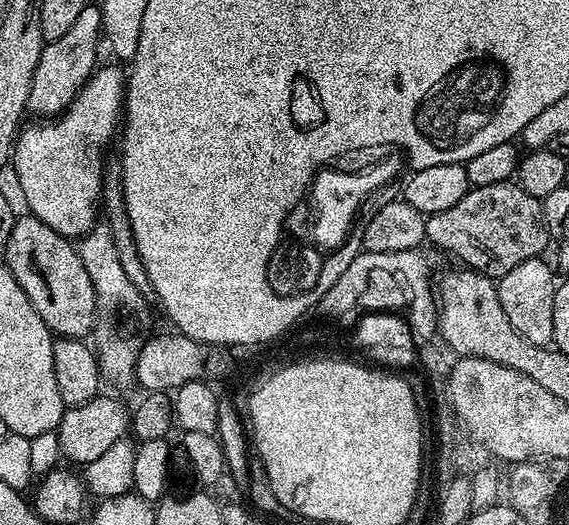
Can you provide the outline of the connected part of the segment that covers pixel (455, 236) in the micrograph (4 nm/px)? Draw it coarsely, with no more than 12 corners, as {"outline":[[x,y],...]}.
{"outline":[[510,180],[426,217],[426,240],[501,278],[551,238]]}

